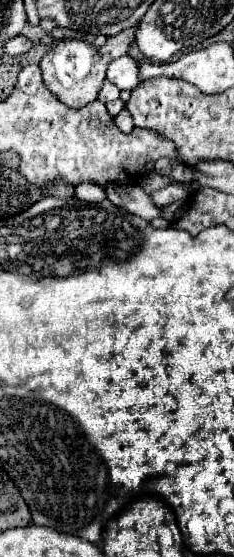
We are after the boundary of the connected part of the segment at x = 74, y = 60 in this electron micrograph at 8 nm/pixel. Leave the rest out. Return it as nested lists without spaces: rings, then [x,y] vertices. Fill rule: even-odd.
[[[135,26],[129,30],[123,30],[119,36],[107,38],[107,44],[97,50],[95,46],[83,42],[83,40],[61,40],[57,42],[43,58],[41,58],[41,74],[45,86],[69,108],[83,108],[89,102],[97,100],[97,94],[101,90],[101,84],[105,80],[105,72],[111,60],[125,56],[129,44],[133,42]]]

